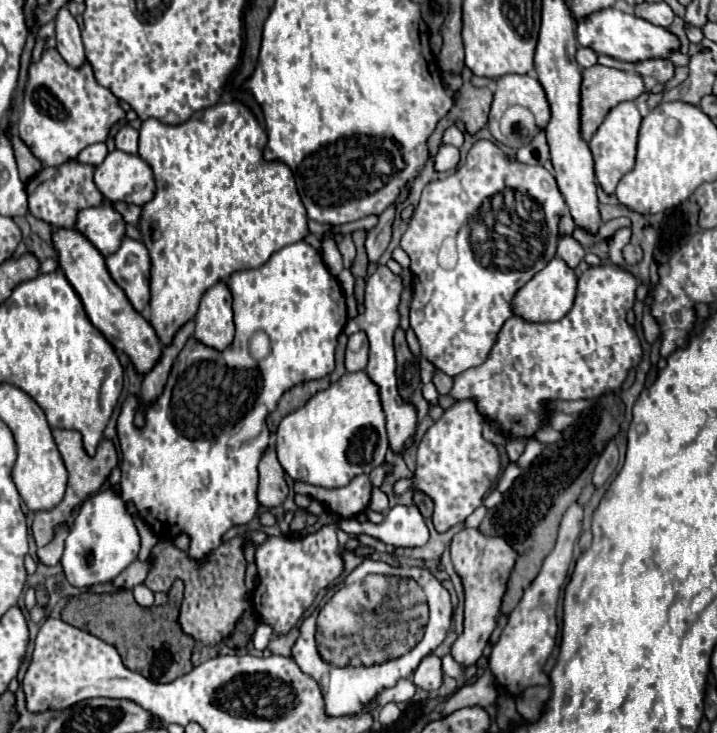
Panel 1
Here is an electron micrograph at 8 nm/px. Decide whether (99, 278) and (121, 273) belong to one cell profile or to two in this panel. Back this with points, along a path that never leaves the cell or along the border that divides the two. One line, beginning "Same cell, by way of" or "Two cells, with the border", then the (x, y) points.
Two cells, with the border (105, 257), (106, 268), (110, 276), (112, 276), (112, 280), (124, 290), (132, 306), (138, 312), (144, 313)

